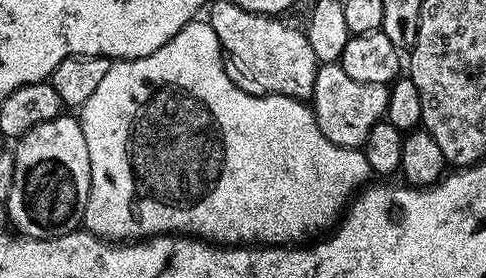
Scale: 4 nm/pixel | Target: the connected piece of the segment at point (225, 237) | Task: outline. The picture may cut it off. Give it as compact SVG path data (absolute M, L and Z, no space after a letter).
M196 18L189 21L168 44L161 46L161 50L153 50L153 54L145 58L116 60L112 63L109 74L105 74L105 79L98 84L97 90L93 90L92 96L77 112L77 122L83 127L85 142L89 146L91 167L91 193L85 206L82 227L92 237L107 242L131 242L136 238L178 234L202 238L207 242L226 242L231 246L240 242L254 242L259 246L291 246L306 241L307 232L319 232L327 227L330 229L340 219L344 205L356 195L357 190L368 183L367 176L372 175L372 170L362 150L342 148L329 142L329 138L321 134L314 112L304 101L270 94L254 96L253 93L238 88L231 81L230 74L223 69L223 60L225 61L225 53L219 46L213 26L206 19Z

